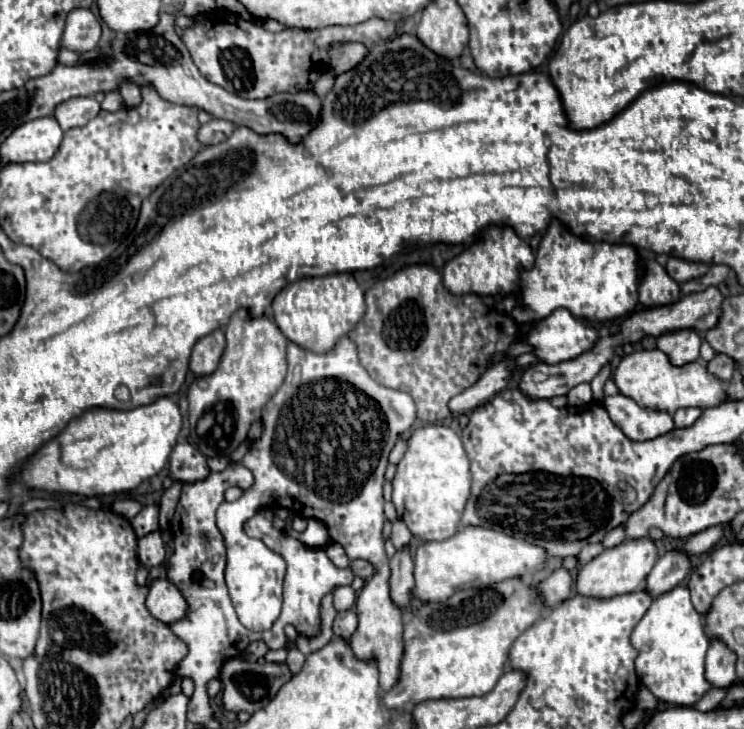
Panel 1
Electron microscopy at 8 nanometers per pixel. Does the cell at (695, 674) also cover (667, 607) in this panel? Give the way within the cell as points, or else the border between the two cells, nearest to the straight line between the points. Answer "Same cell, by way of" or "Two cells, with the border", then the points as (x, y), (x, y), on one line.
Same cell, by way of (663, 630)

